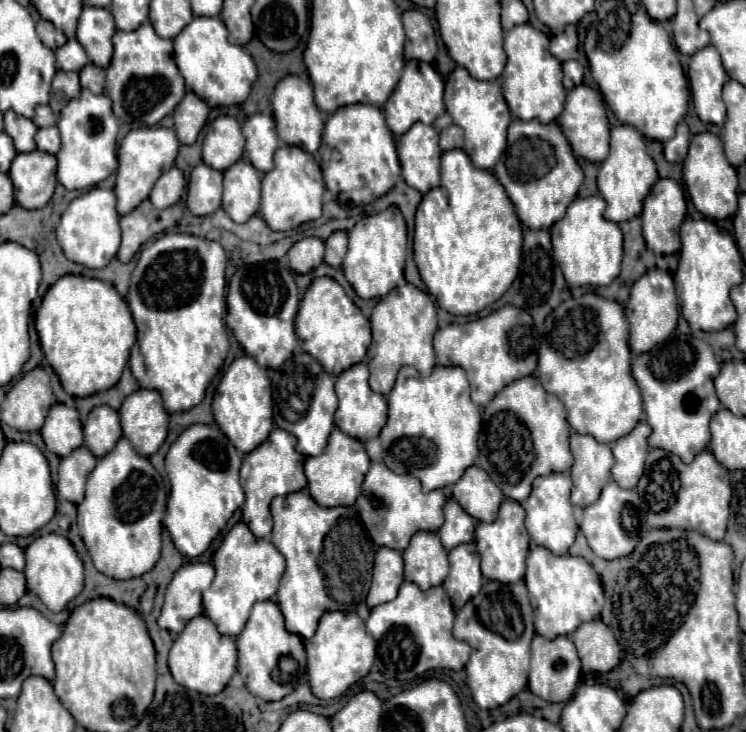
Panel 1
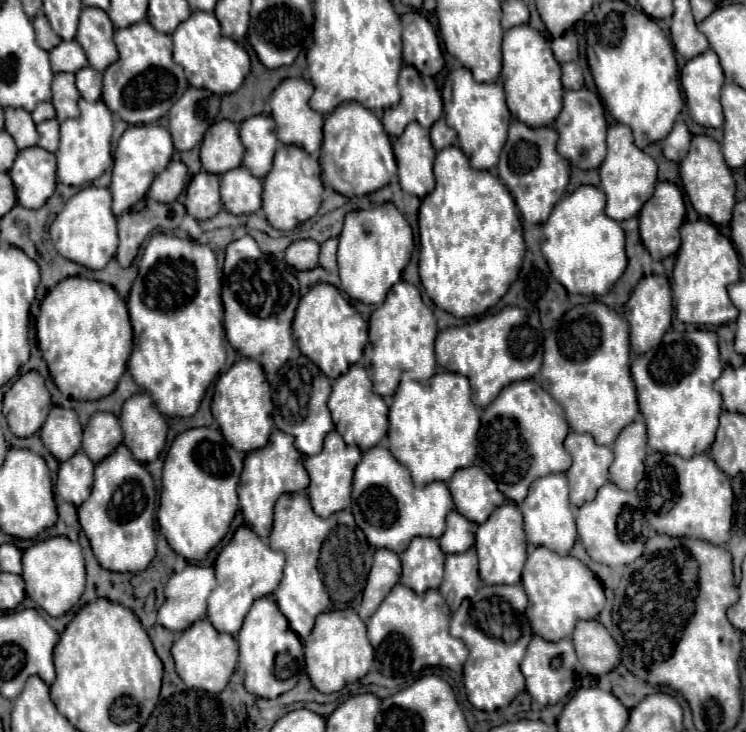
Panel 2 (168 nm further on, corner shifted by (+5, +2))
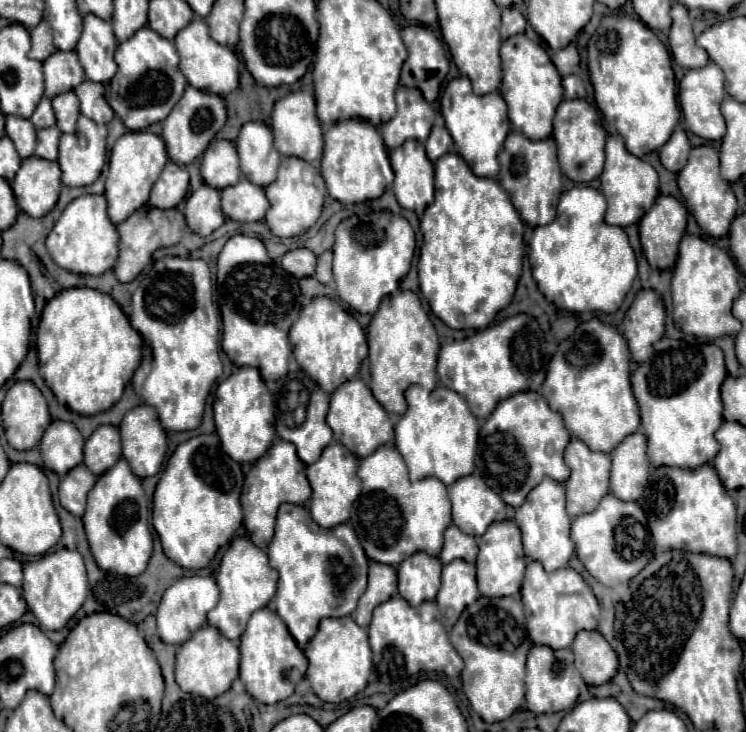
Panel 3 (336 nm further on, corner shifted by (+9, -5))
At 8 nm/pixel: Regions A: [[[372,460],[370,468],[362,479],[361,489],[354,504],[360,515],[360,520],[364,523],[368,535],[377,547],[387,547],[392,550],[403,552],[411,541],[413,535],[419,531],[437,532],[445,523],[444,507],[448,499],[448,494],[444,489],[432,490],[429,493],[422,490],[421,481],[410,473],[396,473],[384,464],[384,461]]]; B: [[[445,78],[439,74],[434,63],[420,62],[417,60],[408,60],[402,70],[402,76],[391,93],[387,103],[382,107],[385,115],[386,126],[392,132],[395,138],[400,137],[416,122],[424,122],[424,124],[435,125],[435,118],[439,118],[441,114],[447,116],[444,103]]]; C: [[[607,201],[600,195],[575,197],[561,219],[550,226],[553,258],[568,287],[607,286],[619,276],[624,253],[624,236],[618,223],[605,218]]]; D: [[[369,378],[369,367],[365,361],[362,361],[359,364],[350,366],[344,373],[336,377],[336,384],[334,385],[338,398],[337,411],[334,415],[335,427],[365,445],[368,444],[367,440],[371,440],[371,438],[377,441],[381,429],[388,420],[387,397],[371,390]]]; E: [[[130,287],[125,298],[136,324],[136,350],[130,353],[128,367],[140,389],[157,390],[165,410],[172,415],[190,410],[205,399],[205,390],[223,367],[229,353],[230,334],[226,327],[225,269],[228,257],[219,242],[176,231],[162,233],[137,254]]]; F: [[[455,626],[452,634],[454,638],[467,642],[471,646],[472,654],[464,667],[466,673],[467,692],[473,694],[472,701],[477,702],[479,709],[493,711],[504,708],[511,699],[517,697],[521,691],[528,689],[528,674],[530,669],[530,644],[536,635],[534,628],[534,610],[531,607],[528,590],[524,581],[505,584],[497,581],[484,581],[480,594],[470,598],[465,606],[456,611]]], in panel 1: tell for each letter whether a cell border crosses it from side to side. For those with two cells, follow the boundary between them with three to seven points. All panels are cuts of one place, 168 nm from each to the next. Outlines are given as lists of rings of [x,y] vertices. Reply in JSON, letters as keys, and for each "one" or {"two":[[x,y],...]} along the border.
{"A":"one","B":"one","C":"one","D":"one","E":"one","F":"one"}

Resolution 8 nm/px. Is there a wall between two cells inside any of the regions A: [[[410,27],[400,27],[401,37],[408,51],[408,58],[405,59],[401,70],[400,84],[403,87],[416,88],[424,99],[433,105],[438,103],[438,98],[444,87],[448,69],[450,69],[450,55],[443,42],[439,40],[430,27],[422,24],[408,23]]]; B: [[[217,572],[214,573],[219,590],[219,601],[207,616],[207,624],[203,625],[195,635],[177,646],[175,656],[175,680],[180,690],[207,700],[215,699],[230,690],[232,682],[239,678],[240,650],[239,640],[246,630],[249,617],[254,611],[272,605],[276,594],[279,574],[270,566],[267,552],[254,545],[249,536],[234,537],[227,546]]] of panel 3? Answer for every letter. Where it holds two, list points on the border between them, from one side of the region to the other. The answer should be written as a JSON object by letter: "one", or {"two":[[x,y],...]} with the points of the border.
{"A":"one","B":{"two":[[207,624],[209,623],[214,626],[227,638],[238,642]]}}

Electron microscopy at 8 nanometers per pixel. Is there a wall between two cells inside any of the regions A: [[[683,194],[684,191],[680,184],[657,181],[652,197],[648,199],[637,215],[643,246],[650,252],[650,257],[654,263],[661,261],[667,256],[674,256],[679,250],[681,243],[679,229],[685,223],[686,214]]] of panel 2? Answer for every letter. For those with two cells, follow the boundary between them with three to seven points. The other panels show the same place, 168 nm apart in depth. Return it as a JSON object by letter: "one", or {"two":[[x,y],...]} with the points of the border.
{"A":"one"}

